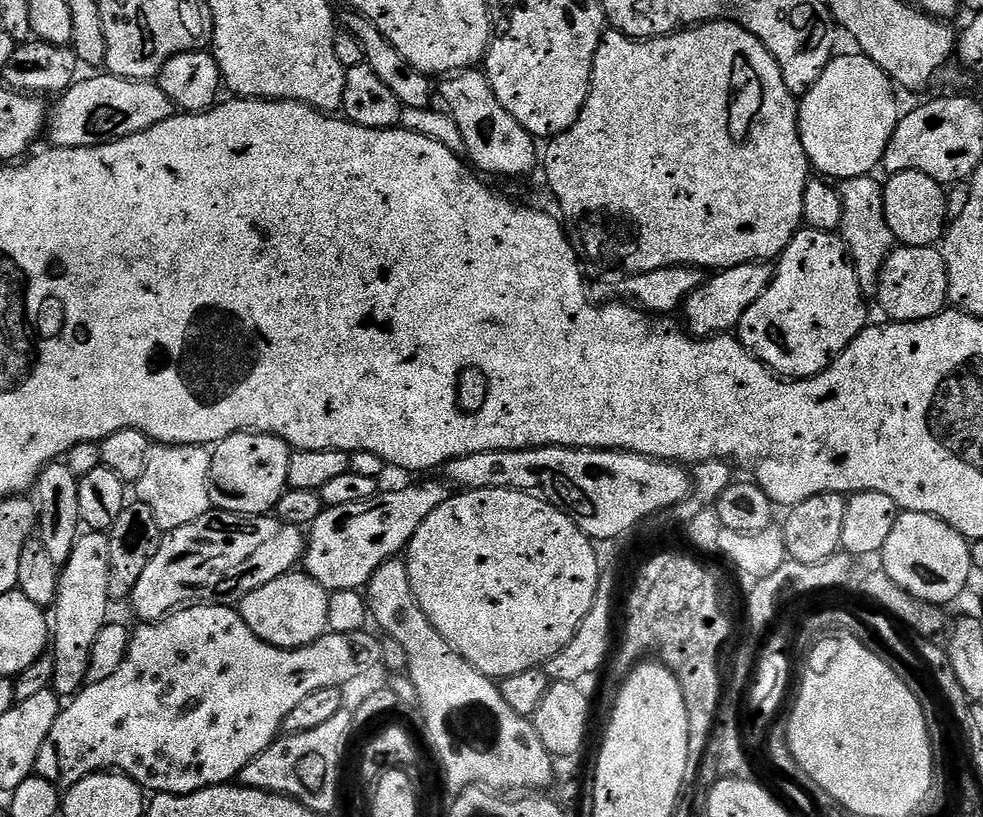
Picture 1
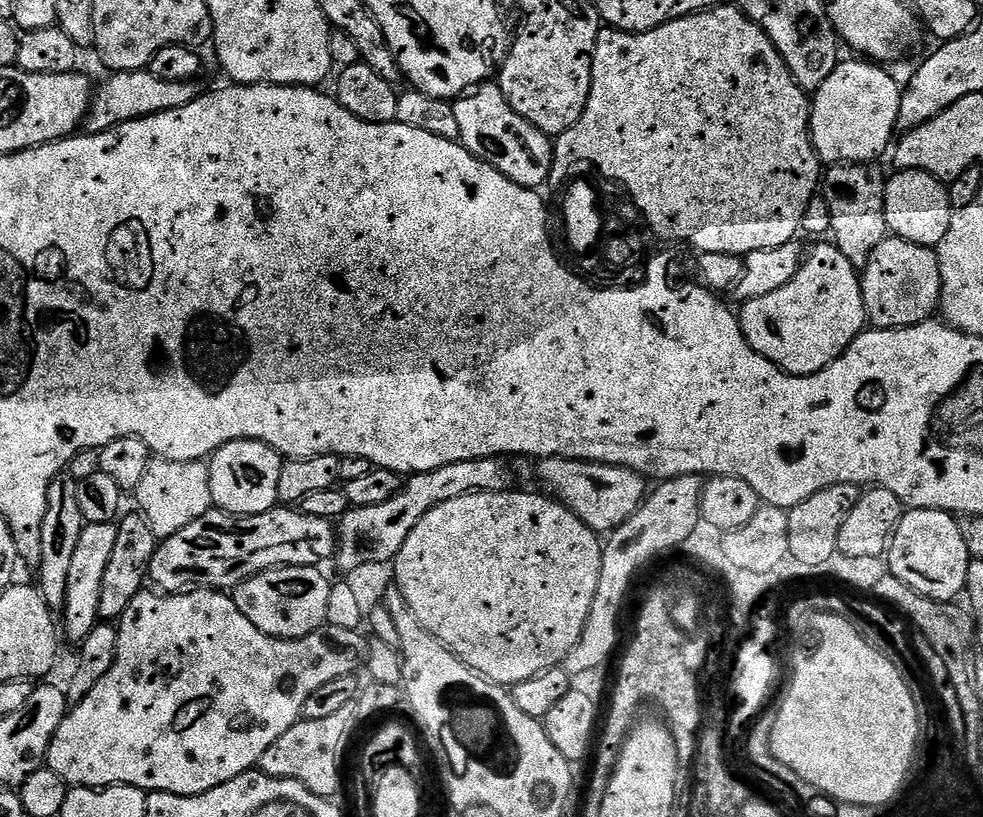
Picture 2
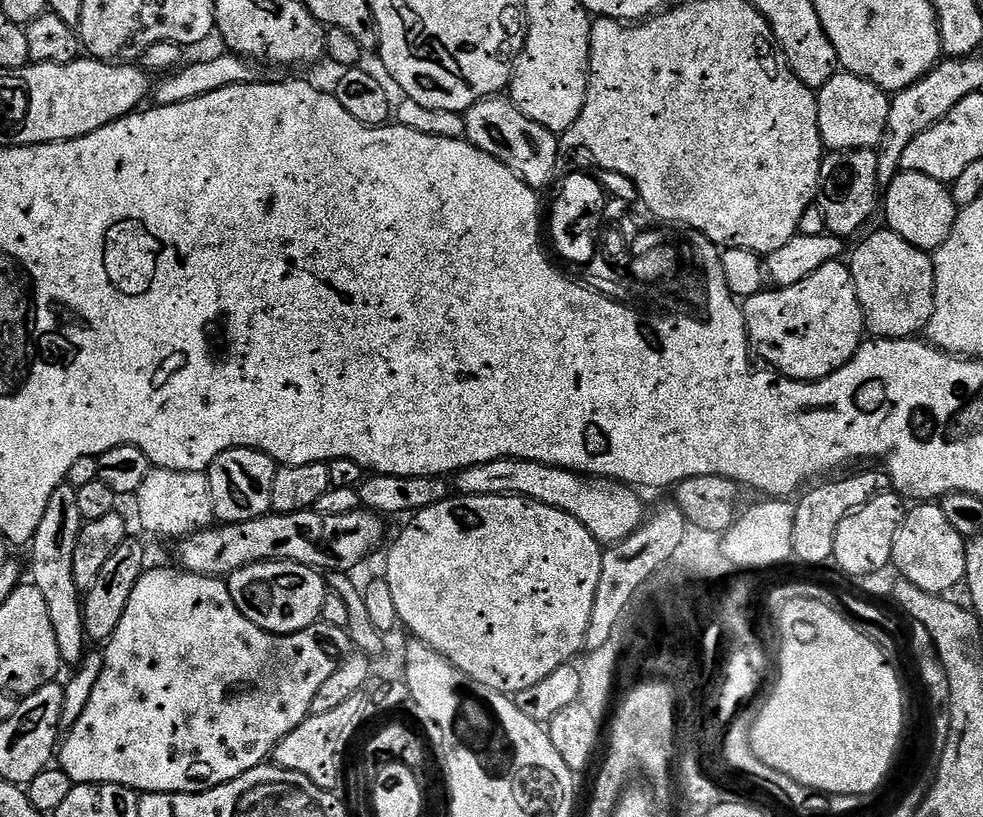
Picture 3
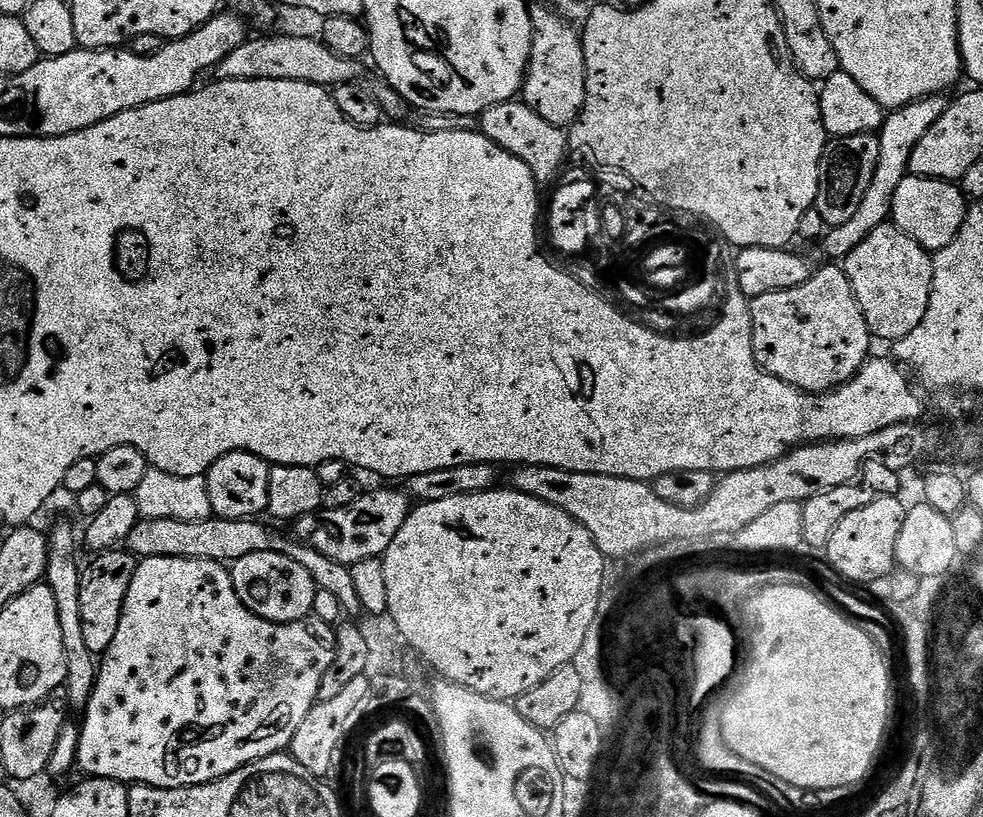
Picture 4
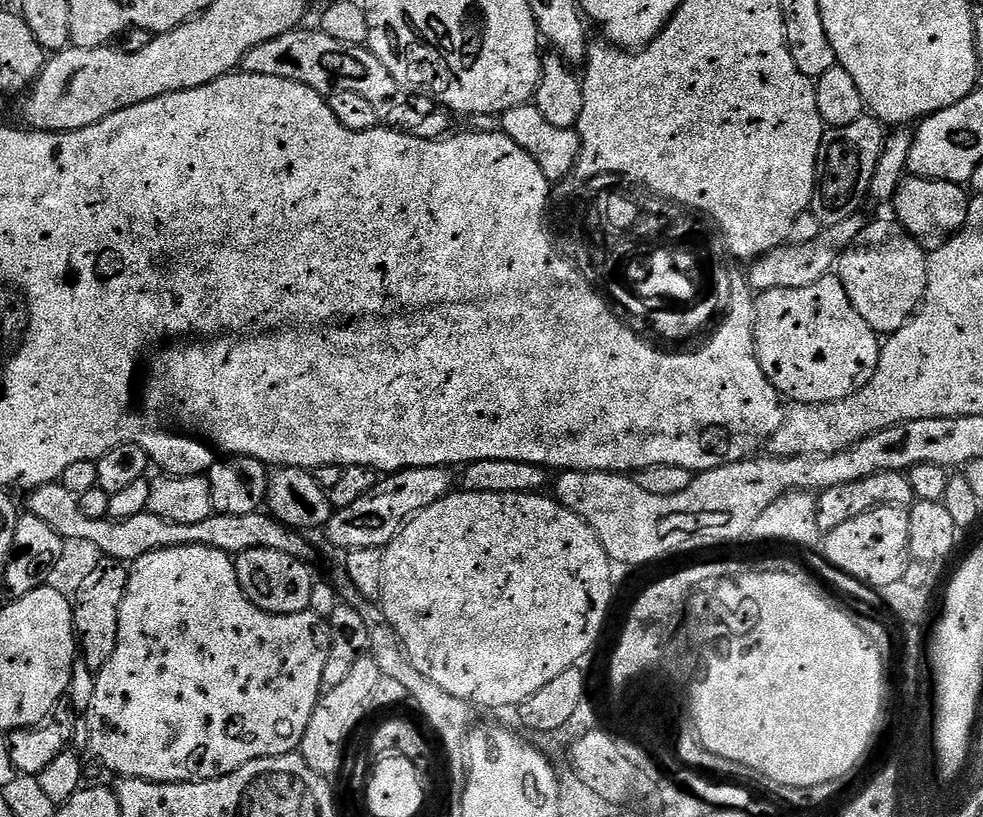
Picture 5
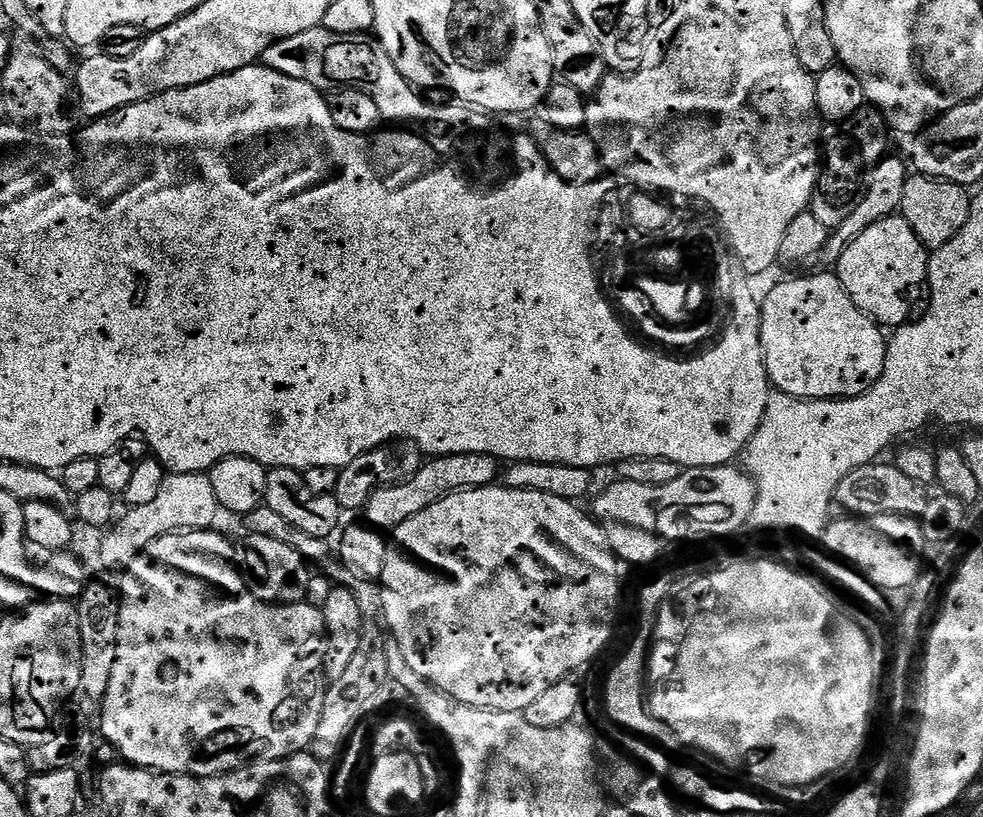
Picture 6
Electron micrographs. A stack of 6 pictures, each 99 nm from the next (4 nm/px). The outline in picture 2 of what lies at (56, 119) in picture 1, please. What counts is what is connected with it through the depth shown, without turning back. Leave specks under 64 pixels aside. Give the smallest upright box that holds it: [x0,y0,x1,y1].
[86,70,202,133]

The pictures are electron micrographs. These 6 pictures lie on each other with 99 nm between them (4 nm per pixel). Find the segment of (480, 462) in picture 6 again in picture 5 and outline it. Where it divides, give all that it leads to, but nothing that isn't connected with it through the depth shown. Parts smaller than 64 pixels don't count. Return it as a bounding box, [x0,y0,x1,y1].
[326,467,454,550]

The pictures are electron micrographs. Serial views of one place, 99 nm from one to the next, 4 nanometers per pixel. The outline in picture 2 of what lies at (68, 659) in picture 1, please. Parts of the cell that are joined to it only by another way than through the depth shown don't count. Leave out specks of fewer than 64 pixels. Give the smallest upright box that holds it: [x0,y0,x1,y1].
[62,522,118,642]

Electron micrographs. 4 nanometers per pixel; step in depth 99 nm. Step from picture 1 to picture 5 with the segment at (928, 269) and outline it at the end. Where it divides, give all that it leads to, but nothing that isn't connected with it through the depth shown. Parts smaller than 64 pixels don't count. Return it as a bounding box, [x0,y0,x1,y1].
[834,219,929,334]

